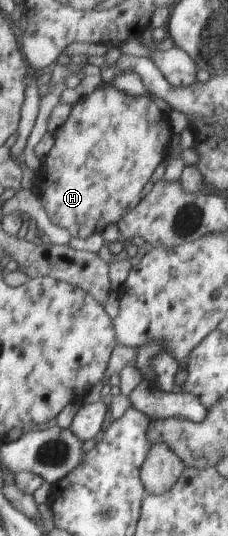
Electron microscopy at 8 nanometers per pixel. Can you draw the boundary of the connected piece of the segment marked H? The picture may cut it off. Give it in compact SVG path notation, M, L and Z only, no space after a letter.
M99 86L93 93L85 95L73 104L71 114L67 118L67 121L54 133L55 143L49 153L41 158L41 166L34 172L35 182L33 182L31 190L34 193L38 193L39 202L43 204L45 212L47 212L47 216L49 216L53 224L65 228L73 238L89 238L93 234L101 233L107 226L117 224L125 214L129 214L141 202L143 188L151 180L155 168L159 166L169 152L168 148L172 136L173 132L168 116L157 108L151 96L149 98L147 96L133 96L113 86Z

